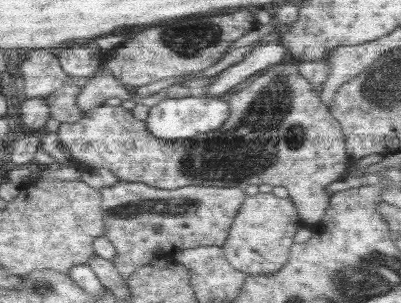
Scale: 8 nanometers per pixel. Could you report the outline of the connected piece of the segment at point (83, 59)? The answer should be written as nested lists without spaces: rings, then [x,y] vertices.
[[[81,45],[56,50],[56,54],[64,72],[73,77],[89,77],[102,62],[98,51],[93,45]]]

